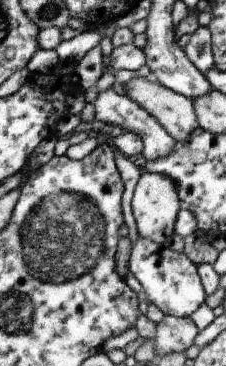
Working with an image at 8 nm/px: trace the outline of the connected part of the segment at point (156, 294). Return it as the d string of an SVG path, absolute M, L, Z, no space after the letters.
M141 238L132 246L130 271L139 280L151 303L164 314L178 318L190 316L205 303L206 291L201 283L197 266L182 252L161 248L153 240Z

